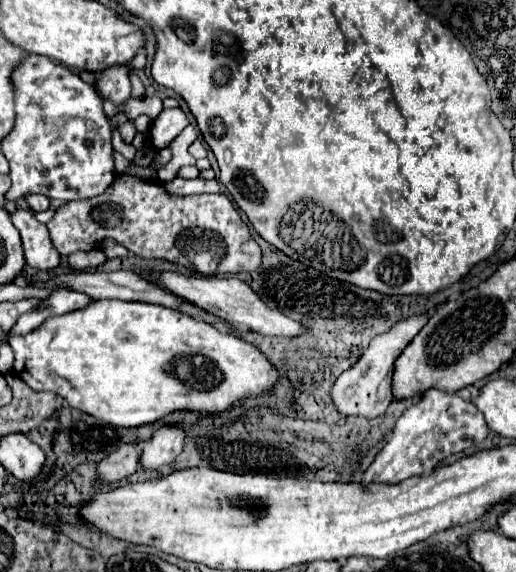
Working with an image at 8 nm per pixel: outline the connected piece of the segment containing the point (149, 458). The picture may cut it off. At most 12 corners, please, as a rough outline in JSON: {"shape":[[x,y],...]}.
{"shape":[[160,427],[142,443],[142,469],[170,465],[182,453],[180,427]]}

